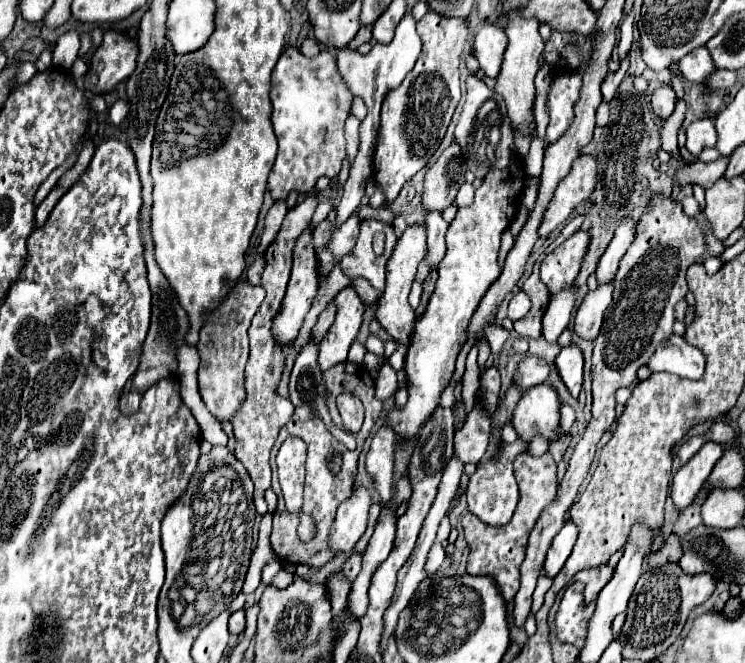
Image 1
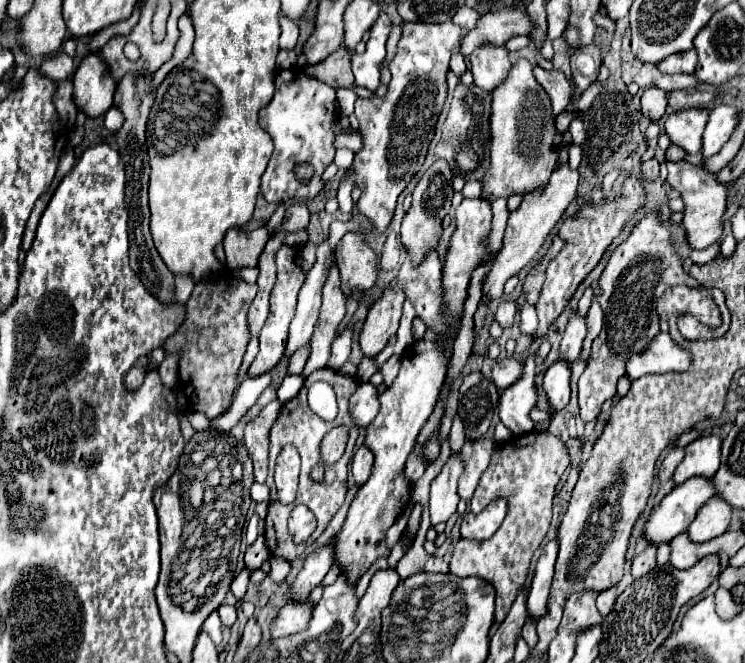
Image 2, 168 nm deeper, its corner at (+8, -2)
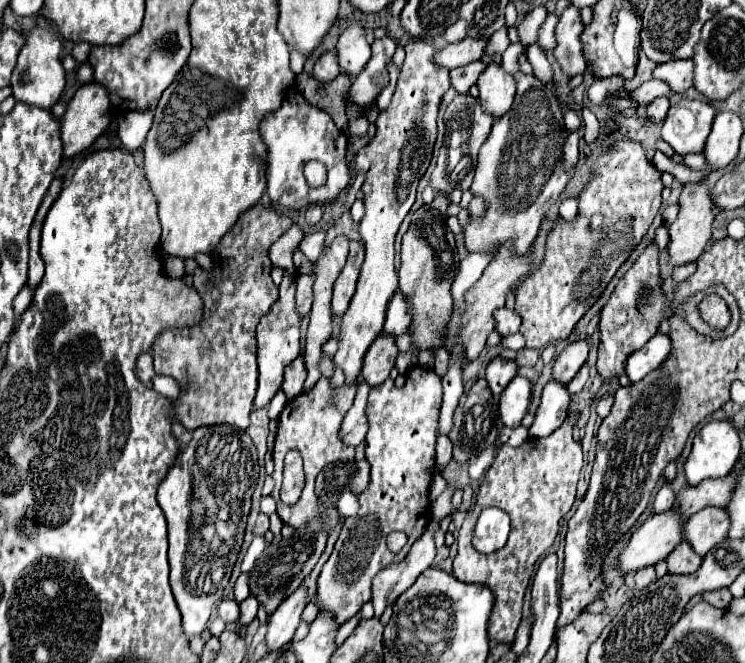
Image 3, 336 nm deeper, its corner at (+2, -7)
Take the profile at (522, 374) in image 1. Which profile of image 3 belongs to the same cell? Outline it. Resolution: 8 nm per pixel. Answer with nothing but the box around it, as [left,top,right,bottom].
[487,357,517,395]

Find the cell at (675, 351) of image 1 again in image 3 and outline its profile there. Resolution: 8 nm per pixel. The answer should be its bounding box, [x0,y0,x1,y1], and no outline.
[625,331,671,383]

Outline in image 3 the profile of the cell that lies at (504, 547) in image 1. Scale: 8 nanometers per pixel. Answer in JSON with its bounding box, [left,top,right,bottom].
[453,419,583,645]

